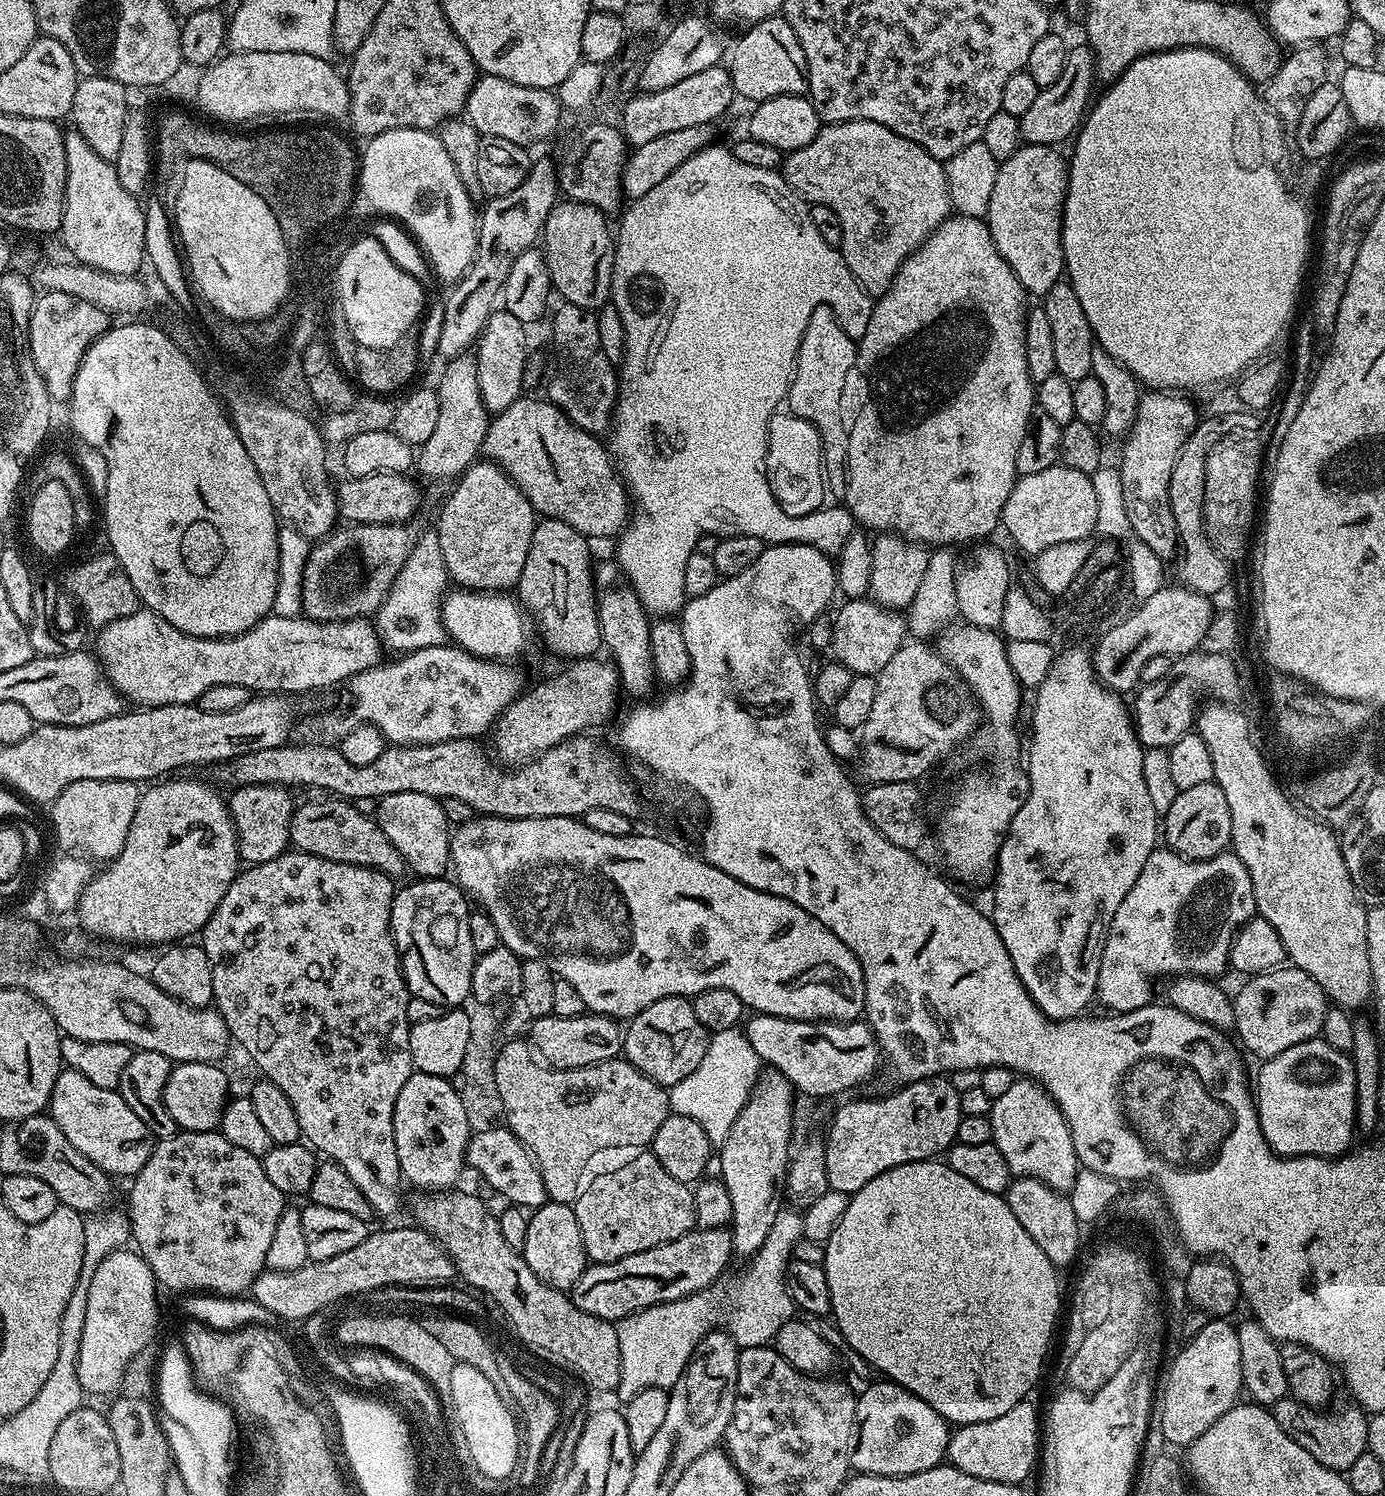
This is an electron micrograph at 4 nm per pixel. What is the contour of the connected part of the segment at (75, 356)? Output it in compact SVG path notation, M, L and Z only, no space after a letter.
M44 292L35 297L28 327L28 353L46 386L49 400L71 401L72 383L86 350L109 327L108 313L90 302L82 302L82 298L74 298L74 294Z

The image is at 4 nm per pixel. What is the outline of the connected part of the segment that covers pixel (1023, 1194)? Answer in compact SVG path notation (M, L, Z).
M1017 1176L1008 1185L1006 1199L1014 1218L1030 1238L1050 1258L1050 1262L1057 1270L1064 1270L1067 1264L1076 1260L1080 1252L1080 1228L1081 1220L1074 1214L1074 1206L1071 1199L1065 1193L1056 1192L1050 1186L1046 1186L1041 1180L1035 1180L1029 1176Z

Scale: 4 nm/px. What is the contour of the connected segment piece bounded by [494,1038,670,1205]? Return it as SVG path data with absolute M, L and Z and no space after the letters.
M508 1038L496 1055L494 1078L502 1098L506 1126L536 1157L549 1201L558 1204L575 1205L594 1178L610 1174L618 1166L626 1166L626 1162L638 1158L651 1145L654 1134L658 1134L658 1126L670 1115L665 1085L656 1084L623 1058L604 1060L585 1068L554 1068L538 1059L527 1039Z

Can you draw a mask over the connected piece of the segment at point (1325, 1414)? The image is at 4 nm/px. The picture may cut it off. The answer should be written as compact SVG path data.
M1285 1398L1274 1406L1274 1415L1278 1426L1282 1426L1282 1430L1286 1430L1286 1434L1294 1438L1294 1442L1298 1442L1302 1450L1322 1462L1322 1466L1344 1474L1357 1461L1359 1455L1368 1451L1368 1416L1363 1408L1351 1407L1344 1408L1341 1412L1328 1412L1332 1410L1321 1410L1300 1400Z

